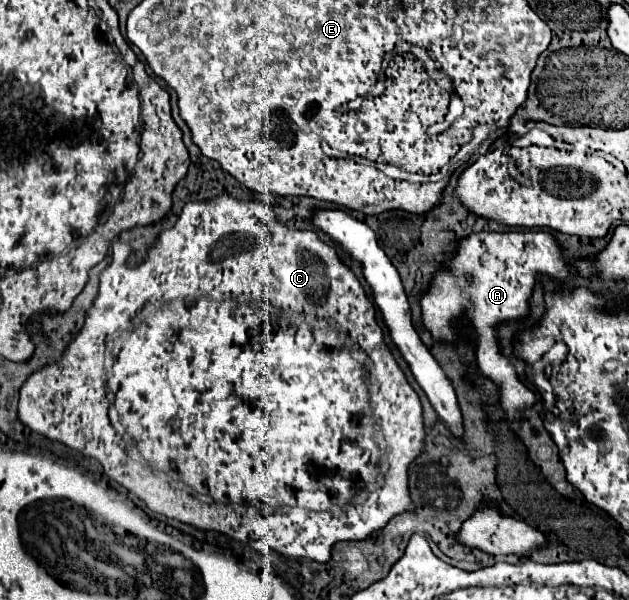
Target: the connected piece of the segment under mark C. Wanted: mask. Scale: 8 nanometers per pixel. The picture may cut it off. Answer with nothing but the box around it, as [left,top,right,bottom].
[18,194,424,562]

